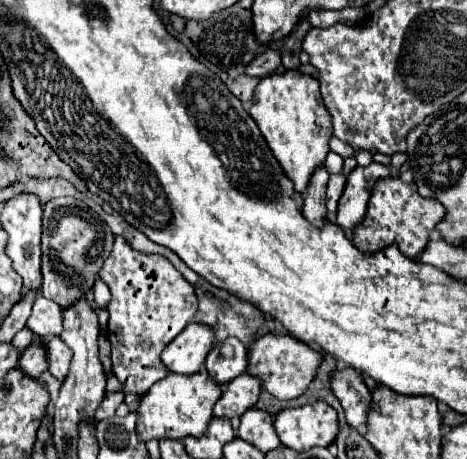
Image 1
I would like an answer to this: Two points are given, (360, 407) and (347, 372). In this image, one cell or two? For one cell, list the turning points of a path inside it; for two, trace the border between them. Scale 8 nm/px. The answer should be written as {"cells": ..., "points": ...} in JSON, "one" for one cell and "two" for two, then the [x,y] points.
{"cells":"one","points":[[366,398]]}

